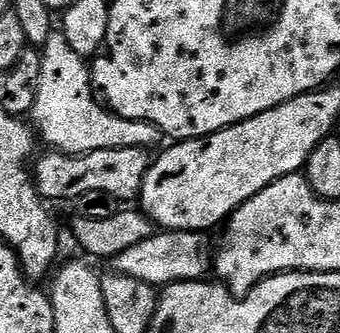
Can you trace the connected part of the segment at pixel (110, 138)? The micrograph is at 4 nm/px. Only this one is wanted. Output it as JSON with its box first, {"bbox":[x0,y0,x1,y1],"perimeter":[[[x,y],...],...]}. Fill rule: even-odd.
{"bbox":[31,31,163,155],"perimeter":[[[60,31],[50,34],[44,45],[40,46],[39,52],[41,70],[31,120],[34,121],[32,124],[40,140],[42,137],[49,144],[50,150],[72,155],[103,151],[111,147],[145,149],[155,144],[157,140],[162,140],[163,134],[159,127],[146,121],[128,121],[116,116],[98,100],[86,58],[71,51],[71,43],[67,43],[67,39]]]}

